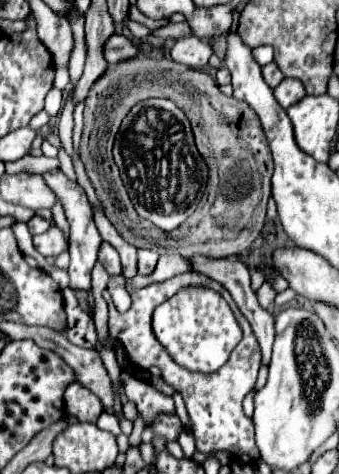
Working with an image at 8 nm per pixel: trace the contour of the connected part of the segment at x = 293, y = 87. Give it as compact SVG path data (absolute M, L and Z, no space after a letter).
M284 79L276 89L274 89L274 97L278 99L278 103L286 109L294 103L298 103L302 97L306 95L304 85L300 83L300 79Z

